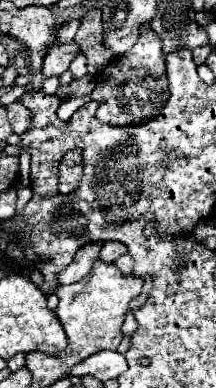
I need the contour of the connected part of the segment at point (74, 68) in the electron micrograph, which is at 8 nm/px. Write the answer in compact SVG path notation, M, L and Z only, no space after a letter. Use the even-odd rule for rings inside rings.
M79 54L79 56L71 62L71 68L69 68L69 70L73 72L73 76L75 76L75 78L85 76L85 74L87 74L87 58L85 58L83 54Z

